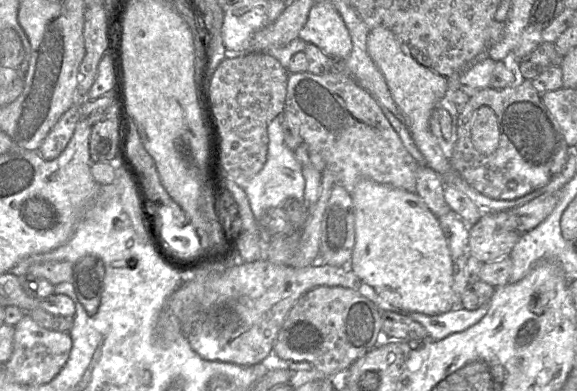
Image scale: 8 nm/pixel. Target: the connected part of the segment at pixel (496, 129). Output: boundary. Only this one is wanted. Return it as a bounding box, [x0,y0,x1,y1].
[471,106,500,155]

